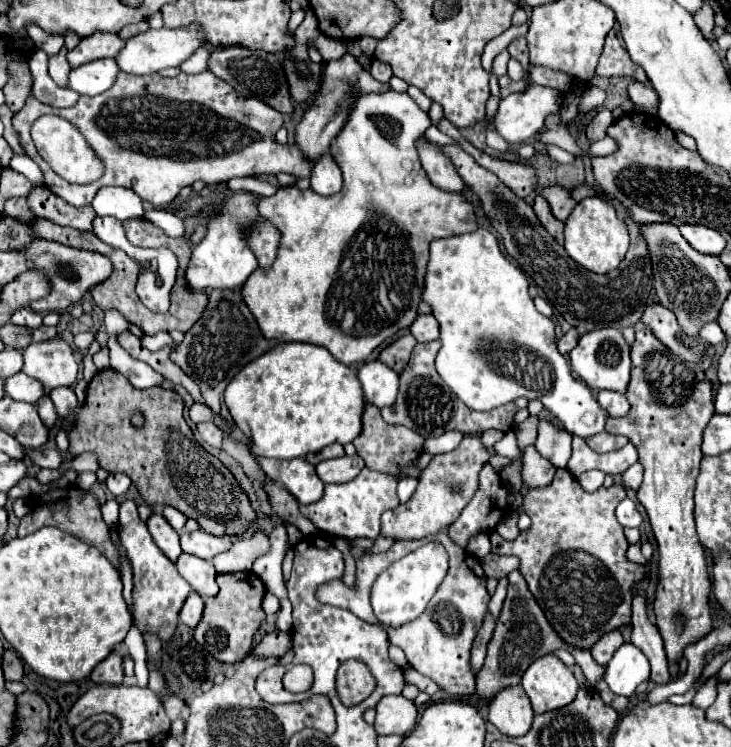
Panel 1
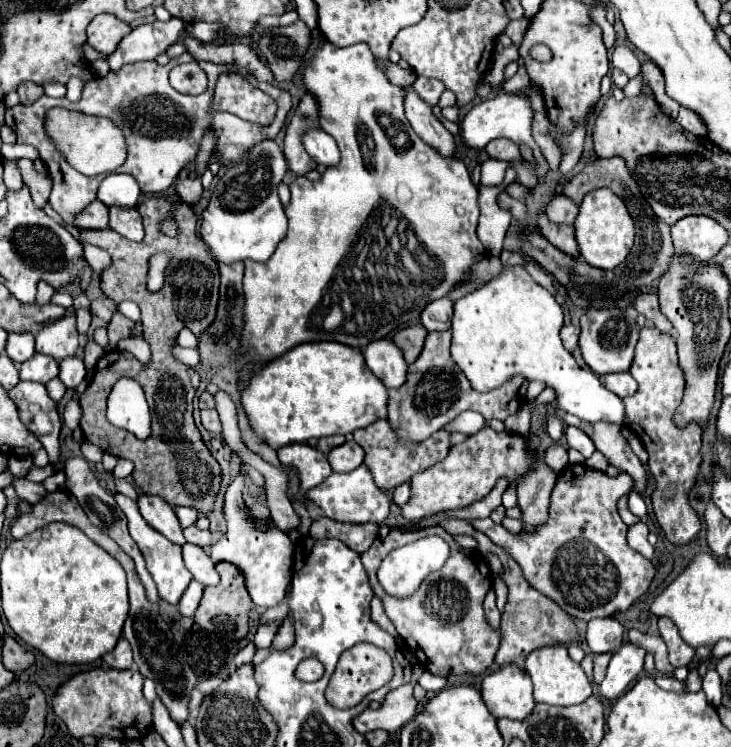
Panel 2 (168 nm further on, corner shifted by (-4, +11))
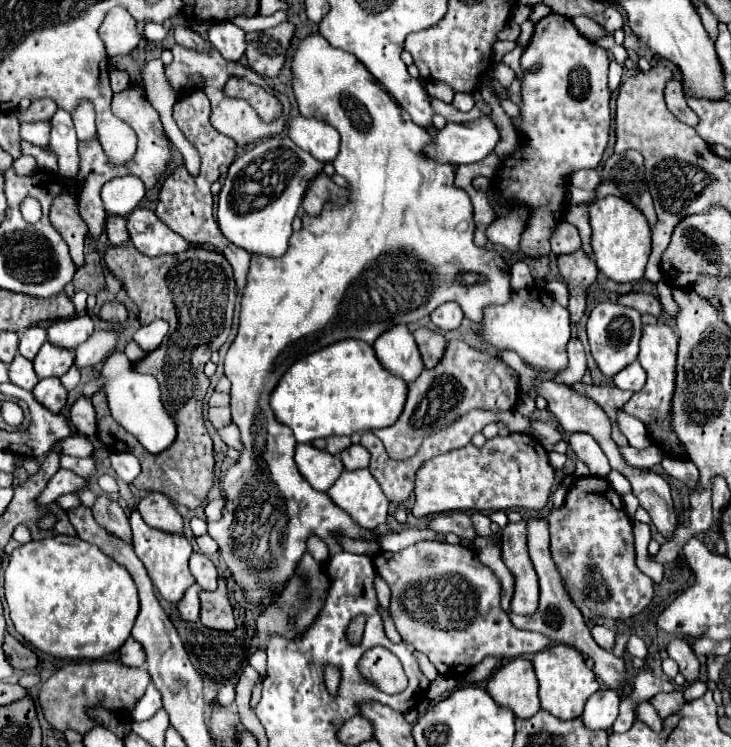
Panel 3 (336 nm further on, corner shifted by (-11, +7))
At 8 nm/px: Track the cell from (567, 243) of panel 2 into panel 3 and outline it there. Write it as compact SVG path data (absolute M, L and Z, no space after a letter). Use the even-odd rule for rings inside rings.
M571 252L571 256L557 256L557 266L563 274L563 278L569 282L569 312L571 322L579 322L585 310L585 290L595 284L597 278L597 266L595 262L583 252Z

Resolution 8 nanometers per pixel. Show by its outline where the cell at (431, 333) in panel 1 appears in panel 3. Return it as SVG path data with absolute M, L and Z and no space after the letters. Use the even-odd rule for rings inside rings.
M445 302L431 314L431 322L439 326L441 330L455 330L463 322L463 310L459 308L457 302Z

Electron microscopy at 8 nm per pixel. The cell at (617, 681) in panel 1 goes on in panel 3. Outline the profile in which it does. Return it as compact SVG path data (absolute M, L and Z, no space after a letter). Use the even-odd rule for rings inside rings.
M611 688L595 692L585 704L583 722L593 730L599 728L607 730L619 716L619 702L621 702L619 692L611 692Z

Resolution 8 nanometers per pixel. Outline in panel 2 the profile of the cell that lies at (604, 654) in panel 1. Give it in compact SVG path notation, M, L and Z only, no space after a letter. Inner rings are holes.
M596 618L586 626L586 642L592 654L614 652L622 646L624 628L614 618Z

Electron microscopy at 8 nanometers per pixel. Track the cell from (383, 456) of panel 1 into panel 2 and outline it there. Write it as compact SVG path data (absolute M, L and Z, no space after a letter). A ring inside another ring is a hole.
M376 420L374 424L356 430L354 432L354 440L366 452L364 464L370 468L376 486L384 488L384 490L394 490L402 482L408 482L416 472L422 472L422 470L430 468L432 464L440 462L442 458L446 458L446 454L450 450L450 432L448 430L434 432L432 438L428 438L424 444L416 444L414 446L414 444L400 442L398 436L392 432L388 420Z

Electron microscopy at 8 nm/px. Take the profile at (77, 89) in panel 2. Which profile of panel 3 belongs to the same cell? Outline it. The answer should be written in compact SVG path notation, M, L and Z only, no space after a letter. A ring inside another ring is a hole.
M79 100L75 112L71 112L79 140L89 140L95 134L95 108L87 100Z

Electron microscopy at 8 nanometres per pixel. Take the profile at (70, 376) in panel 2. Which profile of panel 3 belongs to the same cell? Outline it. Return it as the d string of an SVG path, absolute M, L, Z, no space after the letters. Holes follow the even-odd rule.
M115 330L93 332L93 336L75 350L75 366L79 370L93 368L95 364L105 360L105 356L109 356L115 350L115 344L117 344L117 332Z

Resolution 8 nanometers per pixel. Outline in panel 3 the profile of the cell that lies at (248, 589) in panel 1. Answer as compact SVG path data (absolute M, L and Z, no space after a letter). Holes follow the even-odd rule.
M219 578L215 592L201 592L201 622L207 628L231 632L237 628L233 606L229 602L229 580Z

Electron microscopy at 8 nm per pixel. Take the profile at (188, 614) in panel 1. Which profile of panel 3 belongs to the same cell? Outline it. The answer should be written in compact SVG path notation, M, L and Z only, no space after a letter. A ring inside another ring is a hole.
M193 584L193 586L185 592L183 600L177 604L181 618L187 620L187 622L197 622L197 620L199 620L199 592L201 592L199 584Z

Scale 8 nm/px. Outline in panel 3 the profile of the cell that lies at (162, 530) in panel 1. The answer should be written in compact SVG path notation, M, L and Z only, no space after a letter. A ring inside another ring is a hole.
M149 492L137 506L137 510L141 512L143 520L157 530L163 532L171 532L171 534L183 534L183 518L177 512L175 504L159 494L159 492Z

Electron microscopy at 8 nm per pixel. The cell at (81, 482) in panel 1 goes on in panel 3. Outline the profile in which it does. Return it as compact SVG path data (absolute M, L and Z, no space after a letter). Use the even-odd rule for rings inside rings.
M105 474L99 477L98 485L106 494L112 494L118 491L118 484L113 475Z

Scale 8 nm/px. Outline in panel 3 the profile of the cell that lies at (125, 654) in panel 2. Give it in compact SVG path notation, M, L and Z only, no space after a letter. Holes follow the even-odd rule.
M129 638L121 648L119 648L119 662L125 664L125 666L133 666L133 668L139 668L145 664L145 652L143 652L143 646Z

